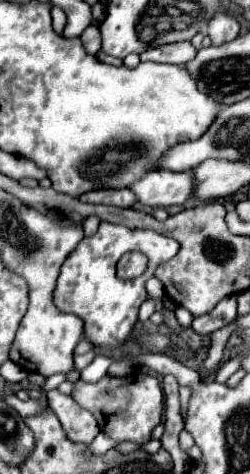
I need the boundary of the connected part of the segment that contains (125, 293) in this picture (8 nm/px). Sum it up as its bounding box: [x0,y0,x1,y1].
[53,221,169,349]

